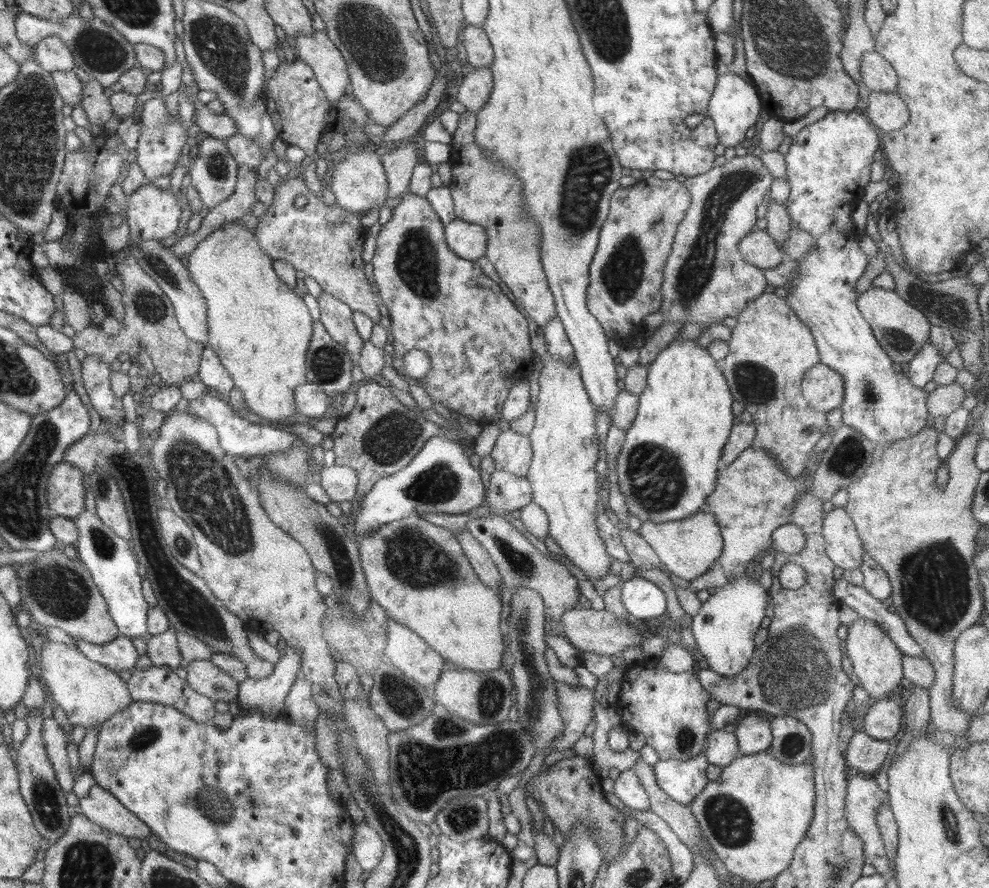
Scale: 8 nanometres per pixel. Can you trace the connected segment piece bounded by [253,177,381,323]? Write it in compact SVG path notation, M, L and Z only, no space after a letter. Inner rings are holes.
M302 177L285 178L276 186L273 203L259 218L254 238L273 260L289 262L296 270L312 276L322 290L345 302L353 311L360 311L375 323L381 319L378 294L364 275L362 246L368 237L360 219L364 214L348 212L336 203L327 206L321 197L308 190ZM306 196L306 204L296 208L296 198Z

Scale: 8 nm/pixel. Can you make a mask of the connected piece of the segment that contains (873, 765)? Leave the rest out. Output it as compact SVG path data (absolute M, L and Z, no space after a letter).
M864 731L855 732L846 745L845 761L860 773L875 774L884 764L889 748L888 741L876 740Z

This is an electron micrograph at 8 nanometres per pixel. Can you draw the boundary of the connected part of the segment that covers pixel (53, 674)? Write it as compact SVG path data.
M46 640L37 657L42 682L47 685L53 701L62 708L73 726L96 729L134 701L130 696L127 682L118 675L118 672L86 658L76 646Z

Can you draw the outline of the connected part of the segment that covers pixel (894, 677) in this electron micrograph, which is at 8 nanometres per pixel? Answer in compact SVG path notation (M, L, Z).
M858 617L848 627L847 639L844 642L844 654L850 658L854 674L860 679L859 686L863 686L871 699L887 698L891 690L896 689L903 680L903 652L897 644L872 619Z

